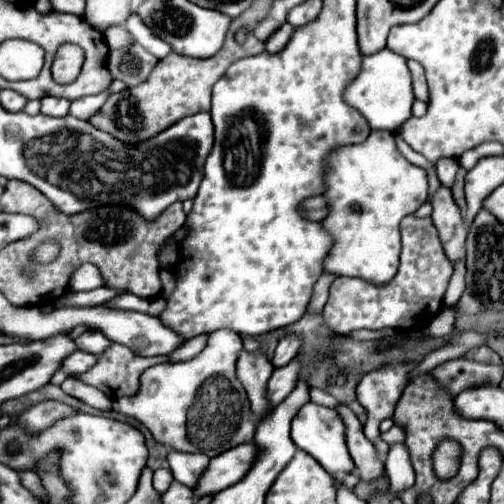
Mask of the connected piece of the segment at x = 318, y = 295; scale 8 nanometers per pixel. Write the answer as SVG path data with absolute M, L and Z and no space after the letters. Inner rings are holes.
M323 272L323 274L321 274L321 278L317 280L317 284L315 284L315 288L313 288L313 298L311 298L307 310L317 310L317 312L323 310L327 298L329 298L329 286L331 286L331 282L333 282L335 278L337 278L337 276L335 276L335 274L329 274L329 272Z

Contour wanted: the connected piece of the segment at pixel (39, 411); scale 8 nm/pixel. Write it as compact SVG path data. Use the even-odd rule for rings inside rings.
M41 402L29 410L25 410L21 416L19 416L19 422L31 430L31 432L39 432L39 430L45 430L45 426L49 426L49 422L55 422L57 418L65 418L69 414L75 414L77 410L67 406L67 404L61 404L61 402Z

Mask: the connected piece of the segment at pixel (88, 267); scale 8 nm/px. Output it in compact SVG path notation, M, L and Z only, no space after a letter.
M85 264L85 266L79 266L71 278L71 290L75 292L81 292L81 290L95 290L95 288L101 288L105 286L105 280L101 278L101 272L97 266L93 264Z

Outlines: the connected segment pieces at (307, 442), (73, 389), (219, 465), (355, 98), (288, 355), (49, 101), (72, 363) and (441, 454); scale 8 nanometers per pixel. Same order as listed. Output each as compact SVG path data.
M307 402L299 408L299 412L295 414L295 418L291 420L291 440L293 444L297 444L297 448L301 448L303 452L311 454L329 474L343 474L343 472L351 472L353 470L353 462L349 458L347 446L345 446L345 434L343 434L343 426L341 426L341 418L337 418L337 414L333 414L333 408L327 406L319 406L313 402Z
M71 376L61 384L61 390L69 396L75 396L77 400L81 400L83 404L87 404L95 410L111 410L111 400L105 398L105 394L101 394L101 390L93 390L93 386L85 386L83 382L77 382Z
M253 442L235 446L233 450L227 450L225 454L219 454L211 460L205 476L201 476L199 486L195 488L195 494L217 494L233 484L237 484L255 464L257 460L257 446Z
M389 48L371 56L363 56L359 78L355 78L349 90L345 90L345 102L349 102L349 106L357 106L373 130L397 130L397 126L411 118L413 100L415 96L407 62Z
M287 334L287 336L283 336L283 338L279 340L279 344L277 344L277 348L275 348L273 366L275 366L275 368L285 366L291 358L297 356L299 348L301 348L301 336L297 336L297 334Z
M45 96L41 100L41 112L47 114L47 116L55 116L55 118L63 118L69 114L69 106L71 102L65 100L65 98L51 98L51 96Z
M73 352L69 358L65 358L65 364L61 366L67 374L81 374L87 372L89 368L93 368L97 364L97 356L89 354L89 352Z
M453 440L441 441L439 450L435 450L435 474L439 478L451 478L457 472L461 456L461 447Z

